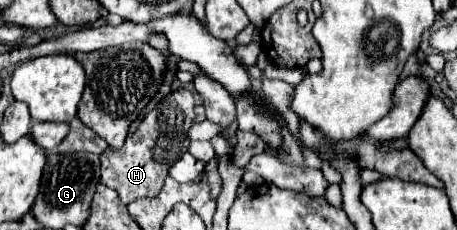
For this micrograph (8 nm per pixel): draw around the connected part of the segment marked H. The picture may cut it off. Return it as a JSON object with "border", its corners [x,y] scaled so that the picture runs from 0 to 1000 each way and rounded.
{"border":[[[389,387],[363,413],[328,491],[319,491],[302,561],[276,596],[263,648],[236,639],[219,674],[219,796],[245,813],[271,883],[306,857],[341,857],[359,804],[359,778],[368,770],[368,726],[411,657],[411,561],[420,552],[425,509],[425,422],[411,387]]]}

